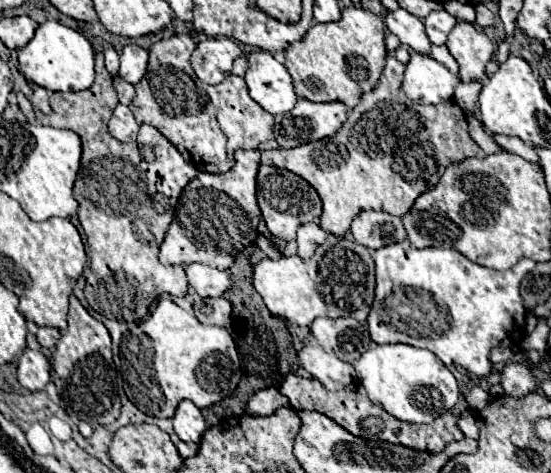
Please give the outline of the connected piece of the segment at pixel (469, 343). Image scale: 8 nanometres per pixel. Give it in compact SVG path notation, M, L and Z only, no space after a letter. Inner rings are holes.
M407 240L383 246L371 254L377 270L375 302L367 320L373 342L403 342L429 348L447 366L461 366L475 376L491 372L489 352L495 346L507 342L515 346L519 342L527 314L519 296L519 284L533 270L533 260L523 258L509 270L493 270L471 262L453 248L417 250ZM437 298L443 300L443 308L437 306Z

